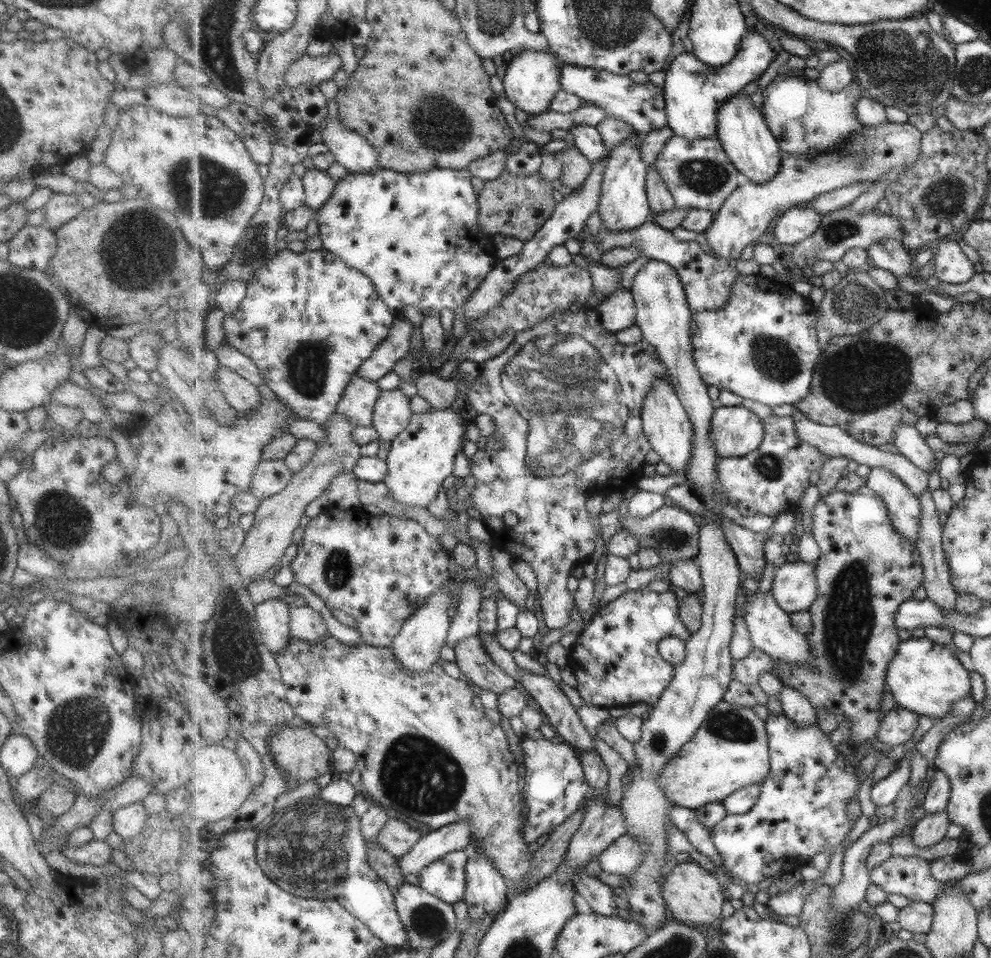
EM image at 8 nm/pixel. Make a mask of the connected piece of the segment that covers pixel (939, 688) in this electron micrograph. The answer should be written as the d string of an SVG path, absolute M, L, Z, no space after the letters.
M911 637L901 642L896 657L889 665L886 684L895 704L932 719L945 717L954 702L971 694L969 671L948 647L935 644L926 637Z

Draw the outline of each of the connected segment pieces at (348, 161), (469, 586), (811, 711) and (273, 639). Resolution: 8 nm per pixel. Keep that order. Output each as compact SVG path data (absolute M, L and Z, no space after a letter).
M327 118L323 143L334 155L335 162L345 166L350 172L367 174L381 169L375 147L361 134L349 130L340 118Z
M466 580L462 584L460 601L455 610L455 616L450 627L447 644L452 649L457 646L457 642L471 636L479 636L481 632L479 613L483 605L483 592L480 583L475 584L473 580Z
M785 686L779 696L783 714L799 726L816 726L817 711L801 690Z
M269 599L256 606L265 646L281 653L291 644L291 610L281 599Z

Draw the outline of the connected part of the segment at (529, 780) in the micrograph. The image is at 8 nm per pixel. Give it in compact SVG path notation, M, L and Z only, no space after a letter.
M530 734L522 738L521 748L526 774L522 792L528 812L523 830L524 839L530 843L543 834L550 836L582 807L586 794L594 789L585 778L579 751L569 743L554 744L538 734Z

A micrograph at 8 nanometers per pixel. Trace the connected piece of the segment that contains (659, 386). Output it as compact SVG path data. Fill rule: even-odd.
M659 377L656 385L649 391L642 410L644 431L652 444L652 449L659 454L663 463L672 473L686 474L694 457L695 427L690 415L683 406L674 385L669 380Z

